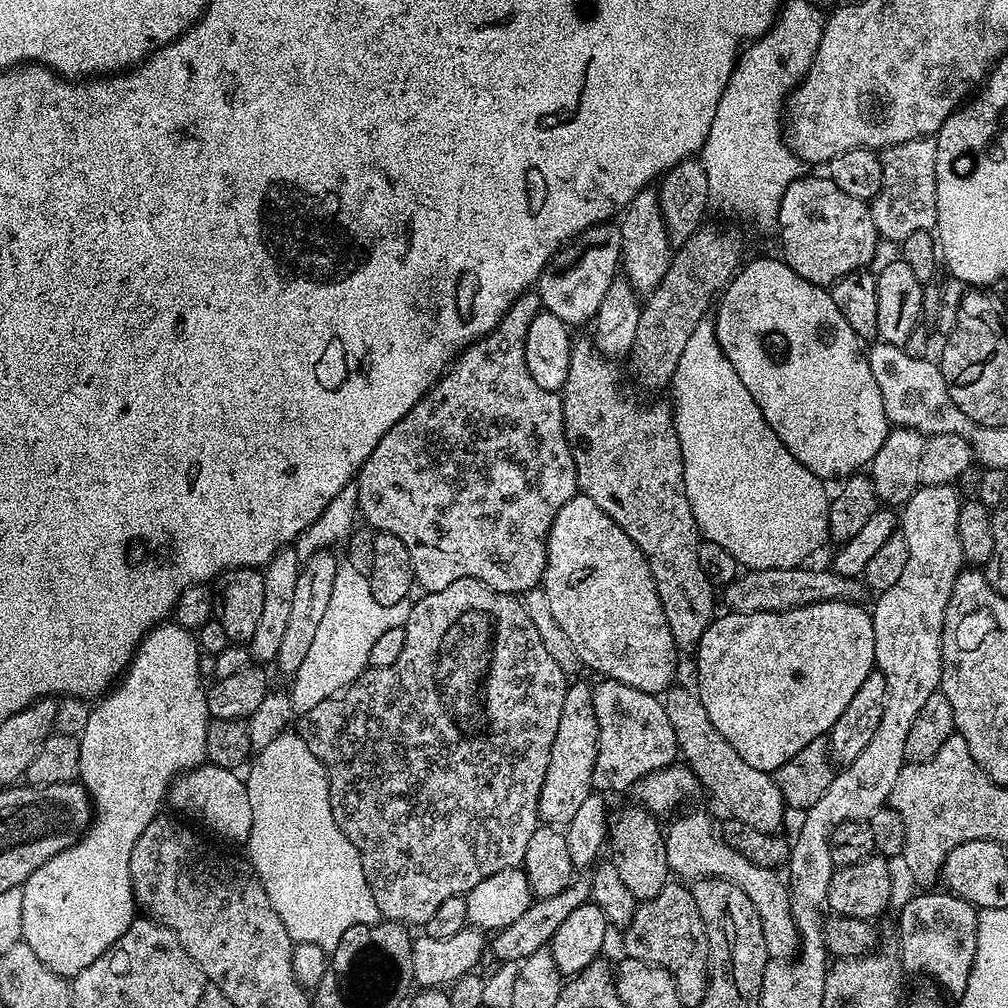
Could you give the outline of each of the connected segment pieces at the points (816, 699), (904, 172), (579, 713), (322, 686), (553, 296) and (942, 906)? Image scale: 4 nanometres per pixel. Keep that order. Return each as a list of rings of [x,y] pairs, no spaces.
[[[831,600],[755,616],[720,614],[713,619],[706,634],[702,634],[700,645],[694,649],[695,691],[718,734],[722,734],[750,766],[775,773],[777,768],[790,762],[802,746],[810,746],[810,742],[831,733],[834,722],[838,722],[858,686],[862,686],[876,668],[872,613],[864,606],[850,600]]]
[[[923,136],[910,142],[891,144],[883,149],[882,186],[870,207],[874,226],[885,241],[903,242],[910,234],[927,232],[936,227],[936,167],[938,146],[935,139]]]
[[[580,682],[569,683],[566,690],[566,702],[562,702],[562,718],[558,718],[558,734],[554,734],[554,746],[550,746],[550,766],[546,766],[546,778],[542,782],[542,794],[538,794],[538,814],[540,820],[548,826],[566,826],[570,822],[570,818],[574,818],[574,813],[582,806],[582,802],[586,802],[586,798],[593,795],[594,785],[592,775],[594,774],[594,766],[596,765],[596,753],[600,743],[600,725],[594,714],[594,706],[592,705],[592,684],[576,684]]]
[[[341,563],[334,574],[334,590],[330,593],[326,614],[314,633],[314,643],[310,645],[306,658],[302,658],[302,666],[298,666],[296,675],[290,680],[293,713],[314,710],[318,702],[326,702],[326,698],[335,696],[354,683],[368,668],[374,641],[386,634],[386,630],[403,628],[412,605],[413,601],[406,599],[394,606],[382,606],[370,590],[368,577],[358,574],[354,566]]]
[[[605,222],[595,224],[580,233],[574,241],[574,247],[580,253],[569,264],[553,263],[545,268],[538,281],[538,291],[543,311],[554,314],[554,318],[562,318],[562,322],[569,326],[575,324],[591,325],[598,314],[598,308],[602,306],[602,300],[606,298],[606,290],[610,290],[610,282],[618,279],[618,273],[622,268],[620,258],[620,229],[615,223]]]
[[[928,890],[900,912],[900,965],[905,973],[921,972],[937,980],[953,998],[966,990],[978,946],[978,909],[975,904],[947,890]]]

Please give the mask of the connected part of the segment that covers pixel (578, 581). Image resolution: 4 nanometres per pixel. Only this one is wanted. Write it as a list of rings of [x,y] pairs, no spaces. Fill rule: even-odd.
[[[578,494],[574,498],[570,498],[570,502],[566,502],[566,506],[562,506],[562,510],[558,510],[558,518],[554,518],[554,526],[550,526],[548,535],[548,557],[542,587],[546,599],[550,601],[550,611],[554,614],[554,622],[558,622],[558,626],[562,626],[562,634],[566,634],[566,638],[570,638],[570,646],[574,646],[574,650],[578,650],[578,658],[584,663],[585,669],[593,668],[594,671],[601,672],[599,674],[601,677],[617,680],[626,686],[634,686],[643,692],[663,694],[673,687],[675,680],[672,679],[676,676],[678,649],[670,634],[666,614],[662,614],[662,606],[658,598],[656,583],[650,574],[650,566],[646,562],[642,550],[638,550],[638,546],[630,538],[630,534],[626,534],[626,530],[622,530],[622,526],[618,526],[618,522],[614,522],[614,518],[610,518],[601,508],[594,506],[594,502],[589,496]]]

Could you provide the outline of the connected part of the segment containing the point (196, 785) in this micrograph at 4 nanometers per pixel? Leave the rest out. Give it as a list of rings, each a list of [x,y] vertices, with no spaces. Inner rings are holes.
[[[205,762],[199,768],[192,769],[177,775],[172,781],[172,786],[168,790],[167,799],[172,800],[172,804],[180,812],[185,812],[189,816],[189,821],[197,820],[204,828],[209,828],[220,840],[229,840],[232,844],[243,845],[250,834],[252,825],[252,815],[250,814],[250,798],[248,797],[248,786],[243,779],[236,777],[237,773],[230,768],[219,768],[219,766]]]

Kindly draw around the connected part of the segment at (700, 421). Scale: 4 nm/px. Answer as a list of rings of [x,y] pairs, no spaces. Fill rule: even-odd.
[[[705,318],[698,326],[694,326],[694,334],[690,334],[690,342],[686,342],[686,350],[682,350],[678,370],[670,385],[671,392],[670,403],[674,409],[672,420],[676,424],[678,442],[682,446],[682,458],[684,459],[684,493],[688,496],[690,510],[694,514],[696,525],[700,528],[701,537],[710,542],[718,542],[718,546],[722,546],[722,550],[730,550],[737,565],[748,570],[753,568],[758,570],[798,568],[805,562],[811,561],[808,559],[823,546],[824,540],[829,539],[828,501],[830,492],[824,489],[827,488],[825,481],[821,480],[819,476],[810,474],[810,470],[806,470],[806,466],[802,466],[802,462],[798,462],[798,458],[794,458],[794,454],[790,454],[790,450],[786,450],[786,446],[782,446],[778,434],[774,434],[774,430],[770,430],[766,418],[762,418],[762,410],[758,410],[758,402],[754,402],[754,398],[750,398],[750,390],[746,390],[746,386],[742,386],[742,378],[738,378],[738,370],[734,370],[734,366],[730,366],[730,358],[726,358],[726,354],[720,349],[720,343],[716,341],[716,326],[711,319]]]

